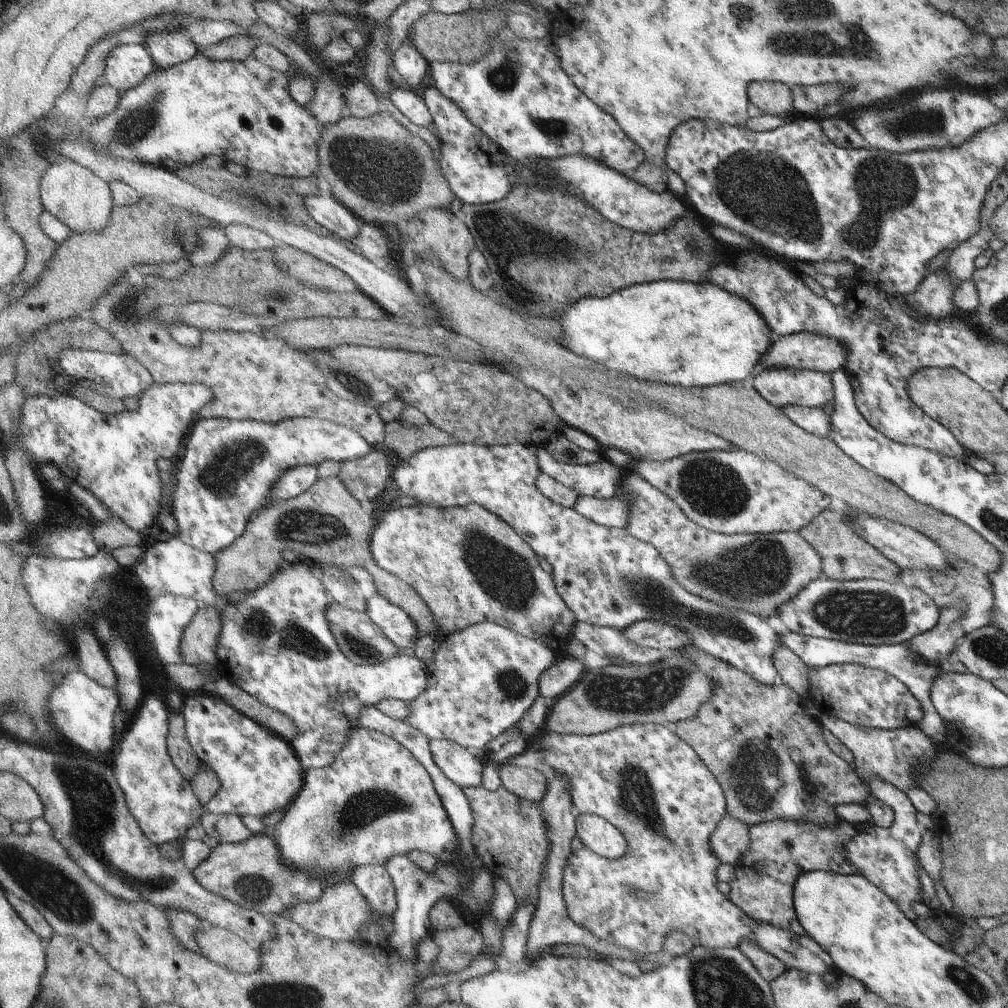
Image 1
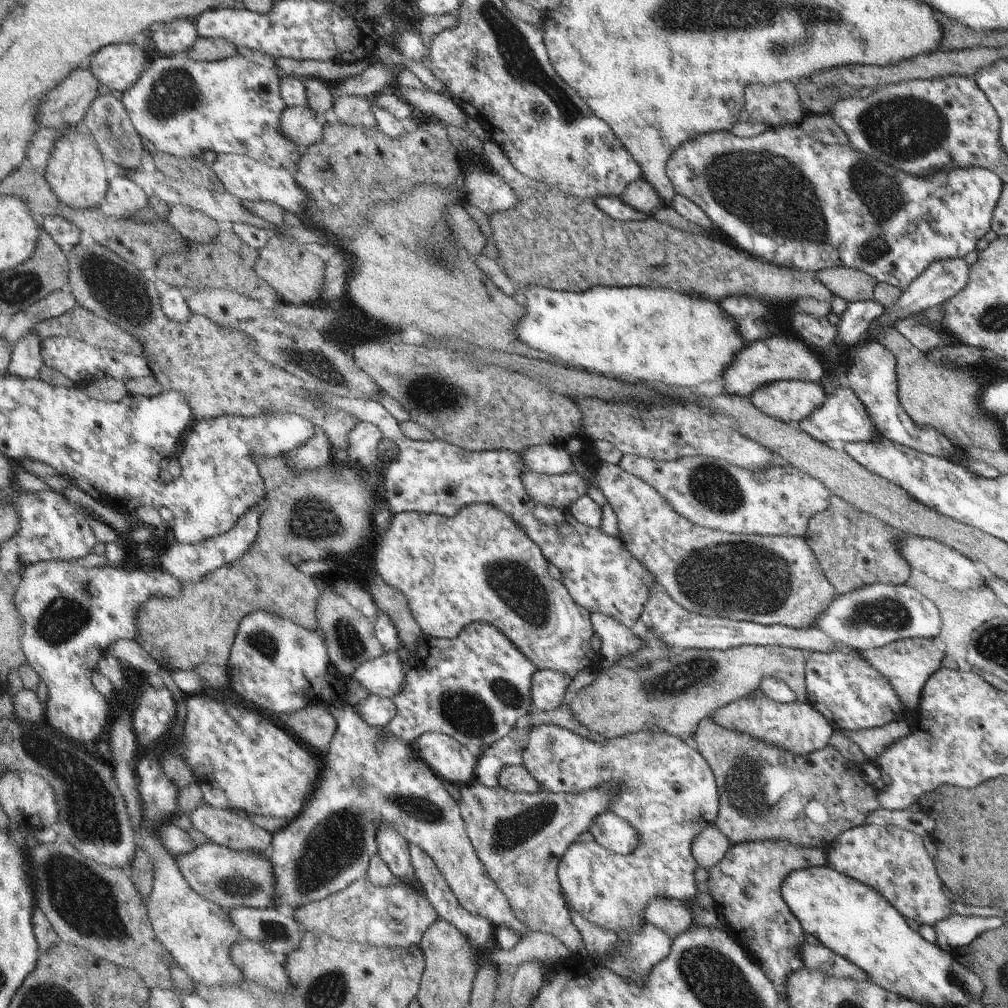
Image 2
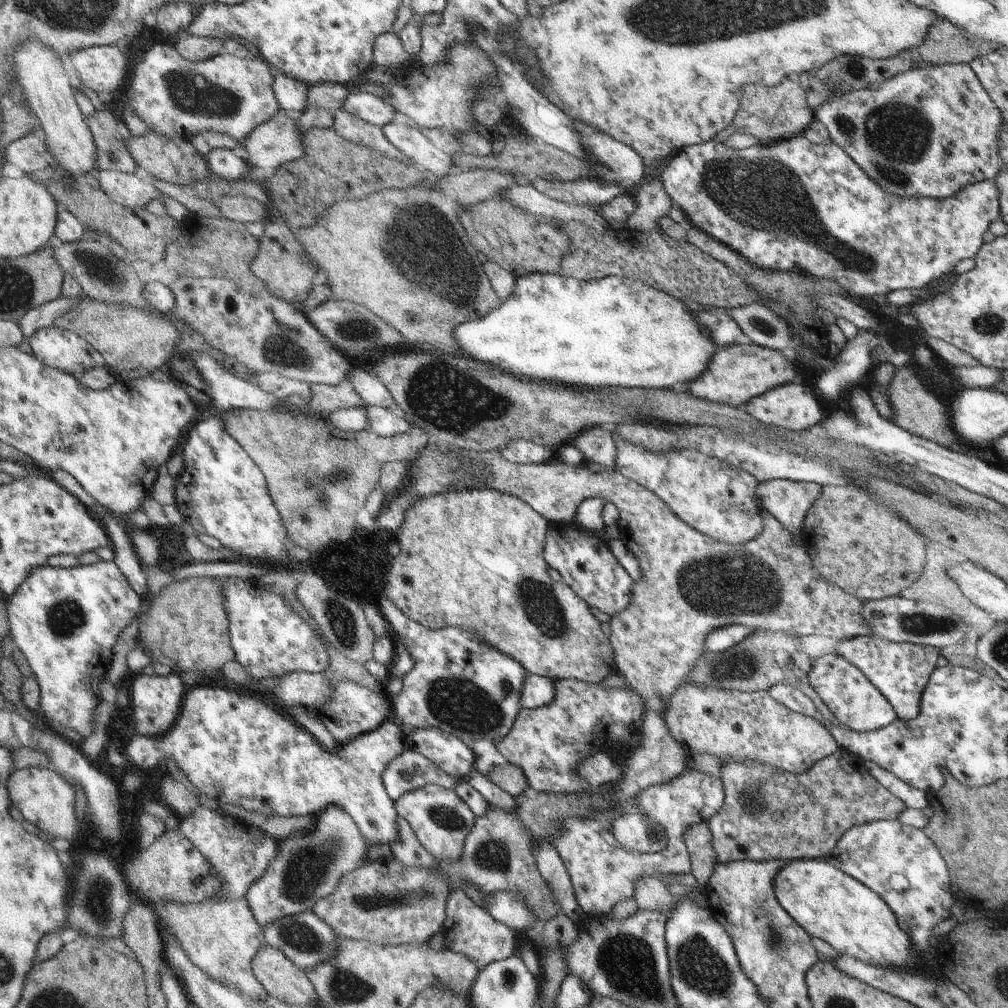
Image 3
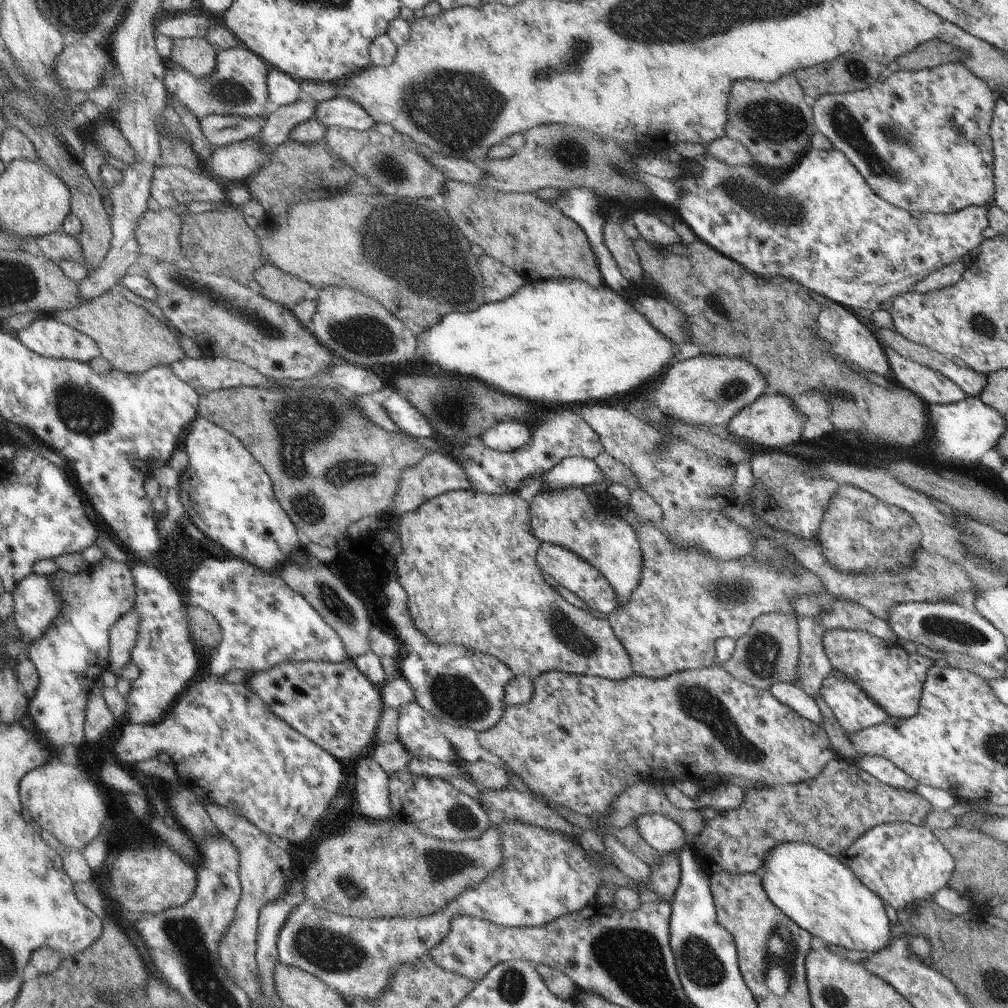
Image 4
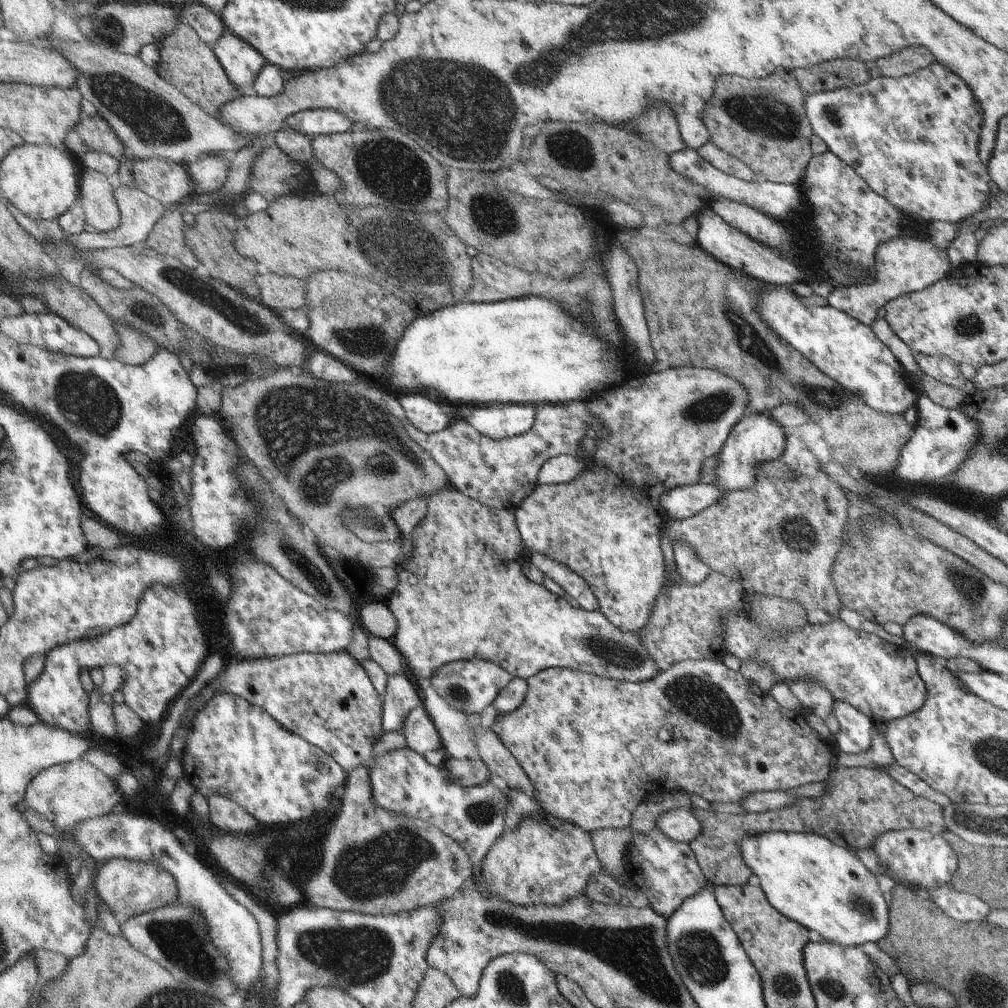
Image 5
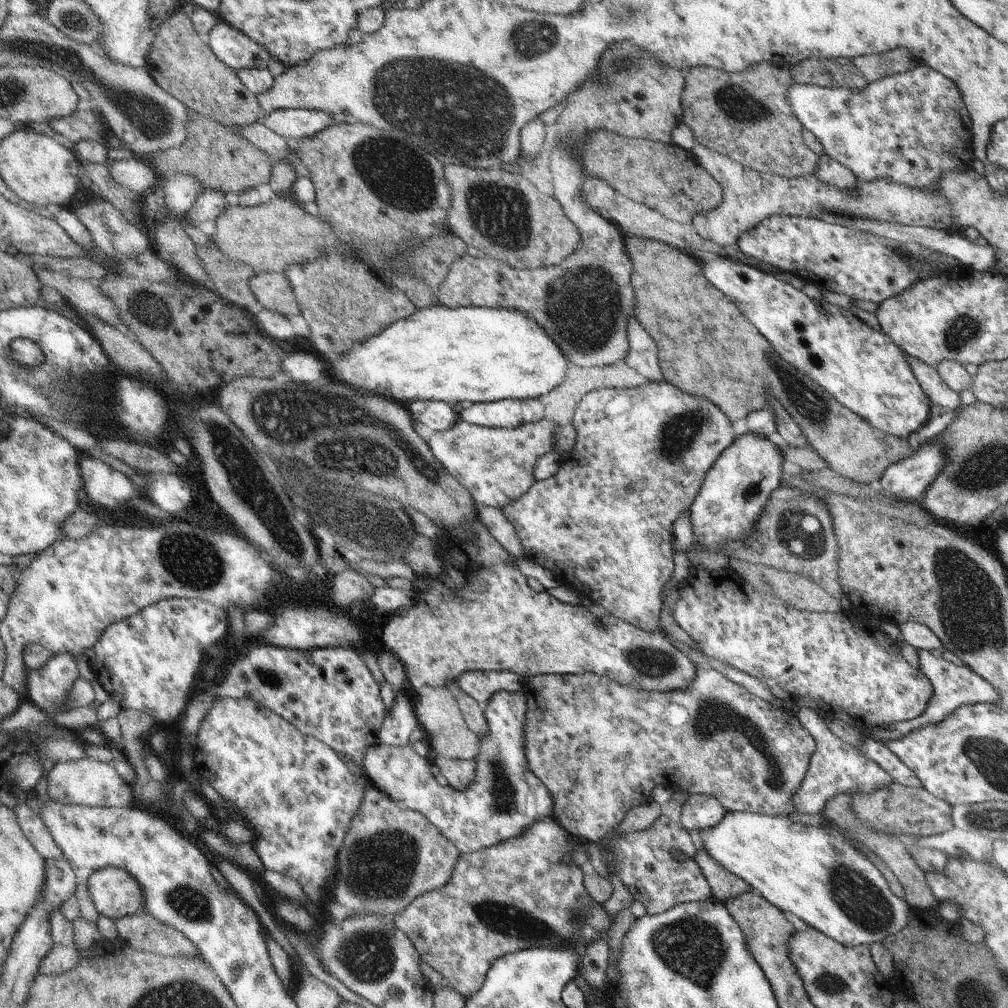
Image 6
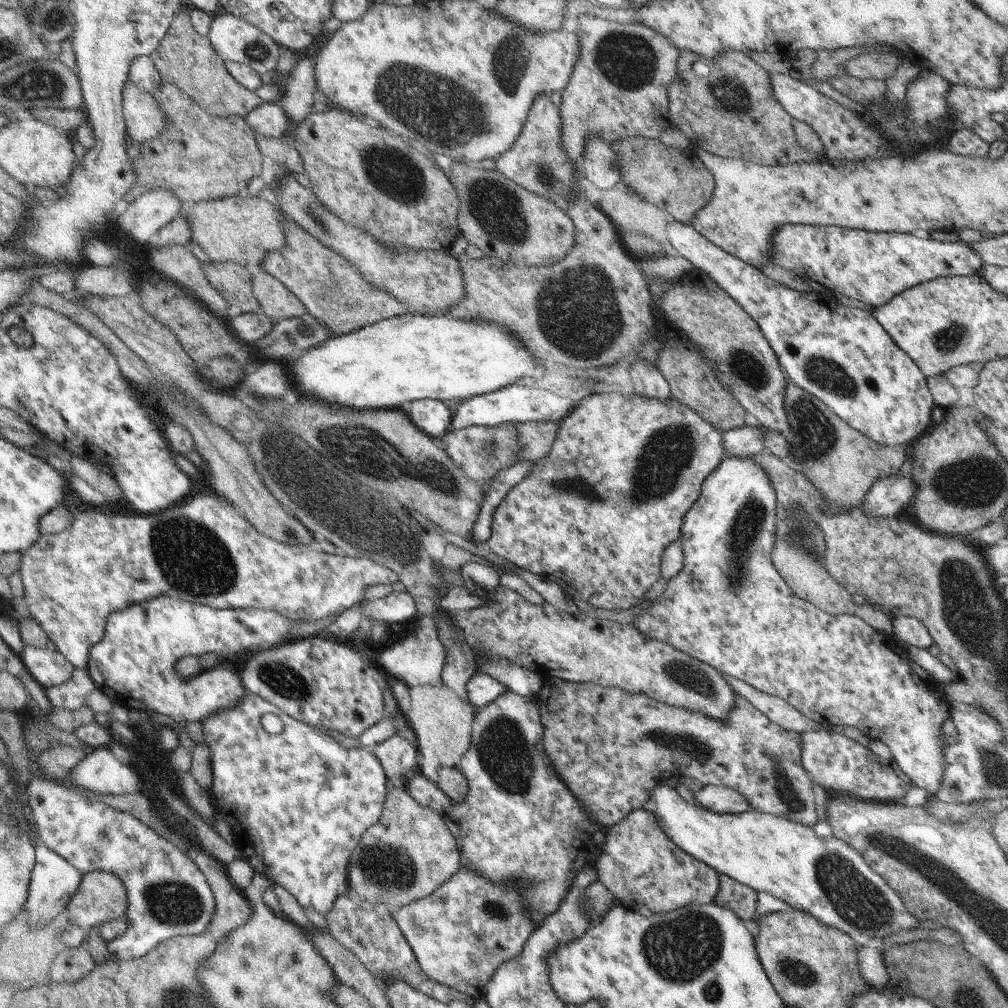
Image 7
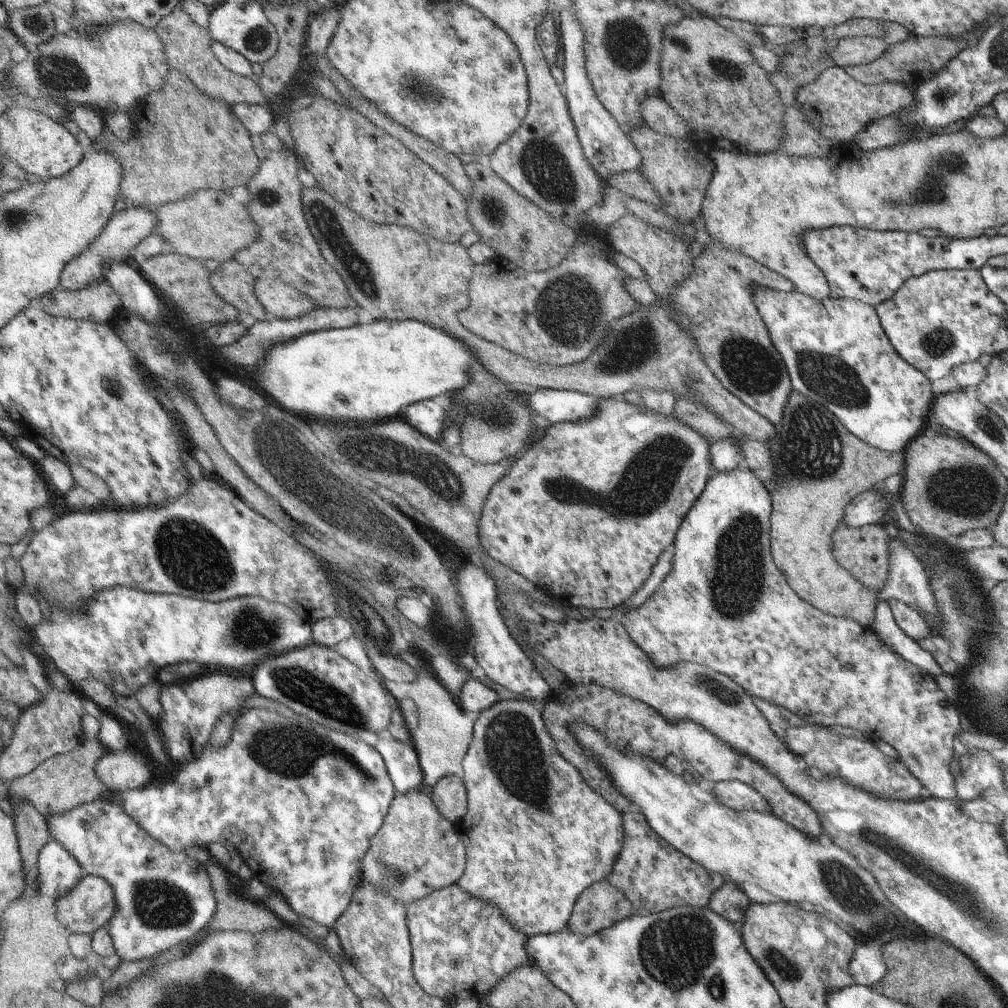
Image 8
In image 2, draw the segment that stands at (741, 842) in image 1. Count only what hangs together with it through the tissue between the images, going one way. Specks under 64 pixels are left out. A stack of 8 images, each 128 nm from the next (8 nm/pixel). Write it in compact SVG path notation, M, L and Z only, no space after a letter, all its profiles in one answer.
M711 824L700 830L690 844L690 851L699 867L710 869L731 848L728 838Z

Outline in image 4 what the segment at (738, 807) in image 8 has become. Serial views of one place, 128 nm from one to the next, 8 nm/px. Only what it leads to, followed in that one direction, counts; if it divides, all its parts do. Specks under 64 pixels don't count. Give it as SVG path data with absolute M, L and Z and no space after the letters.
M643 814L632 822L639 838L657 851L678 851L685 846L685 832L680 824L659 814Z

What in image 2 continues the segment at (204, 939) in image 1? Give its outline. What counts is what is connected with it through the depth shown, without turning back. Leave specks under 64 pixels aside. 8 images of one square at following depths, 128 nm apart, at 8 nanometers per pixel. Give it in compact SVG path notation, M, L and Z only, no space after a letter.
M243 938L230 955L247 979L273 991L286 991L292 985L285 962L260 942Z

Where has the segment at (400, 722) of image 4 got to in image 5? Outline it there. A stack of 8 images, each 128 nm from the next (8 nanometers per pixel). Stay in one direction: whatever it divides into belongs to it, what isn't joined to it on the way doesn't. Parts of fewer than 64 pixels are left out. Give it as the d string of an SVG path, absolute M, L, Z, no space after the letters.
M421 704L405 716L402 736L406 747L421 756L440 748L439 736Z

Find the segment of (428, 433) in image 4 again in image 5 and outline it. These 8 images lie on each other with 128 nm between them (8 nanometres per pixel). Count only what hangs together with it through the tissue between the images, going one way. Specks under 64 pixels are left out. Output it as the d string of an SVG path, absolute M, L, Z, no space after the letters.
M400 394L397 398L405 411L406 420L420 432L439 432L453 420L443 411L443 406L424 395Z

